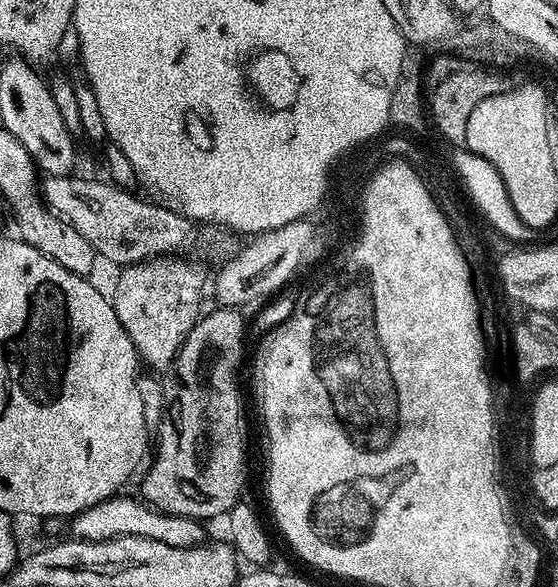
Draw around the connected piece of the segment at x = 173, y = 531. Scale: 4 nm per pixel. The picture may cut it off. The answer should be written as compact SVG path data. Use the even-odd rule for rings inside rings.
M116 496L106 498L101 504L93 504L93 508L82 510L70 519L71 530L80 542L100 542L121 536L145 536L149 540L161 540L161 544L173 544L173 548L189 548L198 546L204 541L204 523L197 518L163 514L146 502L135 498Z

